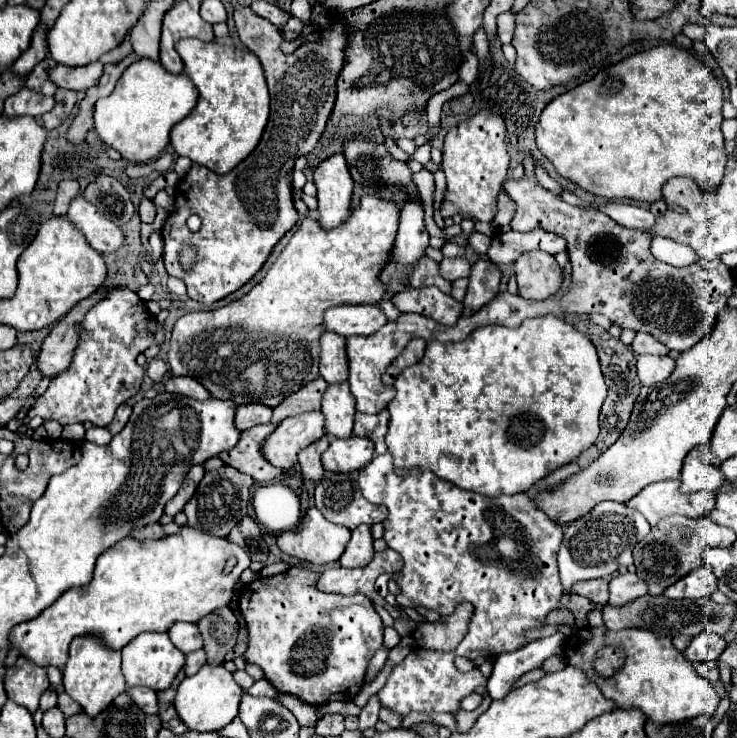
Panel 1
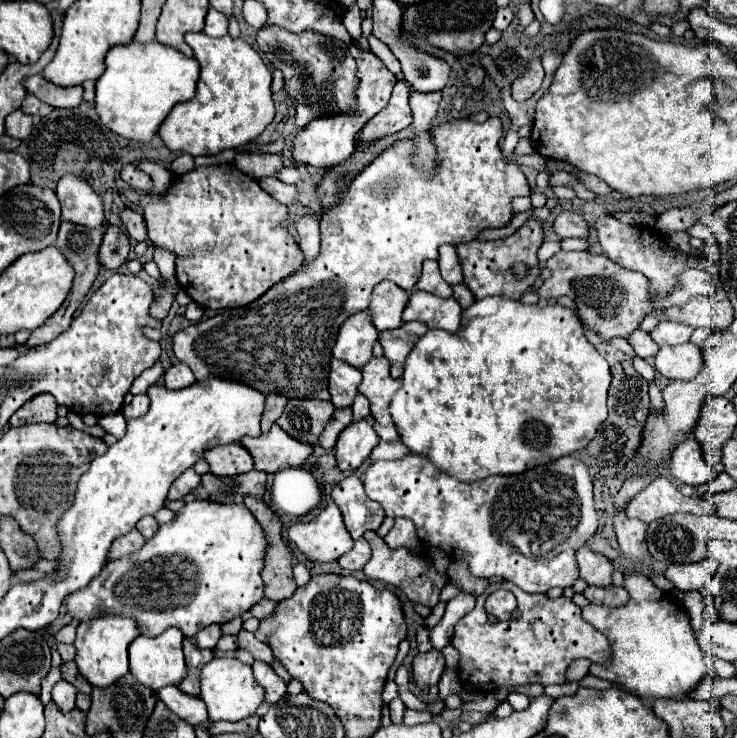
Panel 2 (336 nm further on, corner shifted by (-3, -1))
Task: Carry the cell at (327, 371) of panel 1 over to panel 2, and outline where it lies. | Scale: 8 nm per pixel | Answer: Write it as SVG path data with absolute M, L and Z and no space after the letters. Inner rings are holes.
M363 310L351 316L343 328L339 328L339 336L333 348L333 356L339 360L347 360L355 368L363 368L367 360L373 356L373 344L377 342L377 328L371 320L371 312Z

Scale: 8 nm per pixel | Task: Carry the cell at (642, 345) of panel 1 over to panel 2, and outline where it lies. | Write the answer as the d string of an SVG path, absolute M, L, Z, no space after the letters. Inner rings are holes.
M663 320L663 322L651 332L651 338L653 338L659 346L673 346L673 344L689 342L691 334L693 334L693 328L687 326L687 324Z

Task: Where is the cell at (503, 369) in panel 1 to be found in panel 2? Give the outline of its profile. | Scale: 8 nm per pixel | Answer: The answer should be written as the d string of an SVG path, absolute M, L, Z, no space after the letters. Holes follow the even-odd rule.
M489 296L483 300L475 300L471 304L471 308L463 310L459 332L449 334L449 332L443 332L437 328L437 330L429 330L425 336L421 336L417 340L415 348L411 350L411 354L407 356L407 362L405 362L403 384L395 392L389 410L391 410L393 422L397 426L397 432L401 436L401 442L413 454L429 458L439 470L443 470L463 482L475 482L475 480L483 480L493 474L521 474L529 468L549 464L561 456L567 456L575 450L585 448L593 440L599 424L603 424L603 420L607 418L607 388L609 388L609 384L611 384L609 364L593 348L593 344L585 338L583 324L571 308L565 308L559 304L547 304L547 306L539 308L537 304L523 304L519 300L511 300L505 296Z

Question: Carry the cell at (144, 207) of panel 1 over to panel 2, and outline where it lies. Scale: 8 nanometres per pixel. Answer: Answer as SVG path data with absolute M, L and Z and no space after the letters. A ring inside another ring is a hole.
M125 208L125 210L121 210L121 222L127 228L127 234L133 236L137 242L145 240L147 230L145 230L145 220L143 220L141 214L137 214L131 208Z

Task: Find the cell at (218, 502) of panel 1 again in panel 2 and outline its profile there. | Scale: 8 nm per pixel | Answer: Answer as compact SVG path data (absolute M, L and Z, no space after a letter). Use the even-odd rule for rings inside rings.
M251 470L233 478L219 478L213 474L203 474L199 488L183 496L183 502L193 500L215 500L223 504L241 504L247 494L263 496L265 494L265 472Z

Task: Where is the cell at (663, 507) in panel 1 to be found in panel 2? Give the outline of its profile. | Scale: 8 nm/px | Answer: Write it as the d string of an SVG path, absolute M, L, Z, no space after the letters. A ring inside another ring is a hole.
M661 476L653 480L649 486L645 486L629 502L627 516L637 518L645 524L651 524L653 520L659 520L667 514L677 514L677 512L707 514L707 510L701 504L703 504L701 498L683 496L667 476Z

